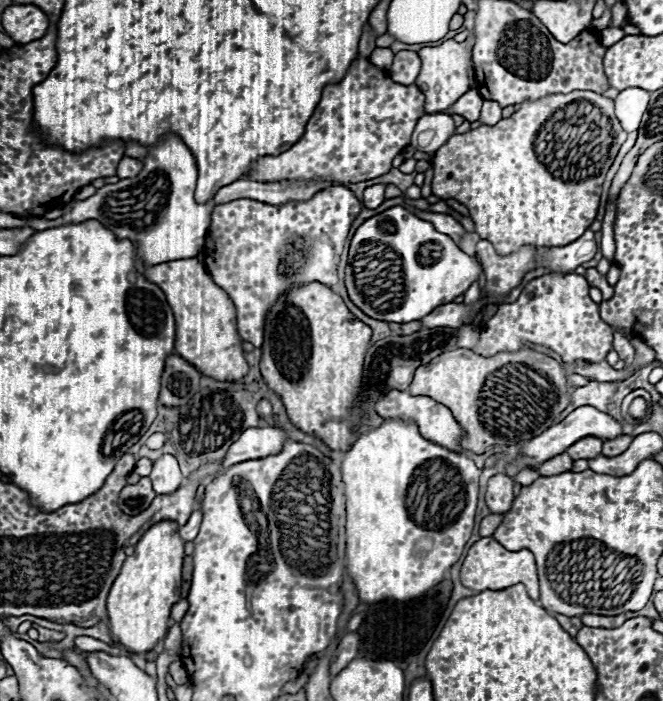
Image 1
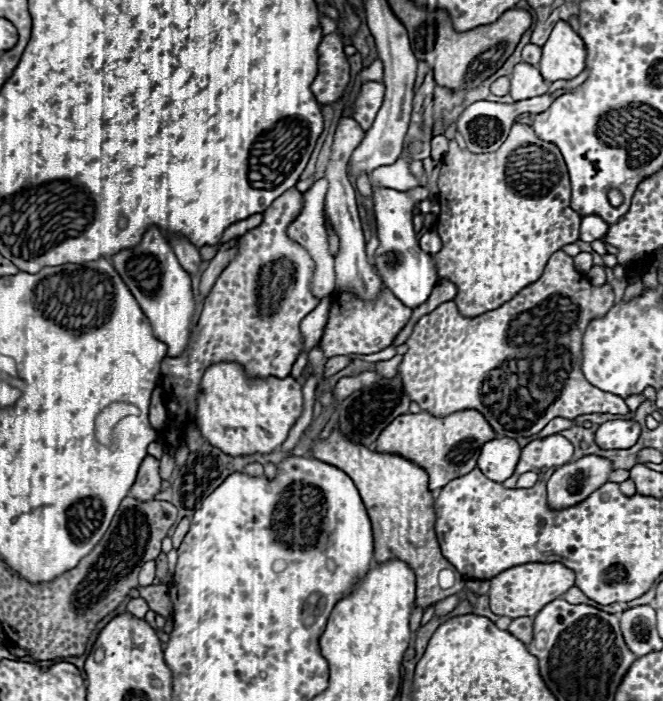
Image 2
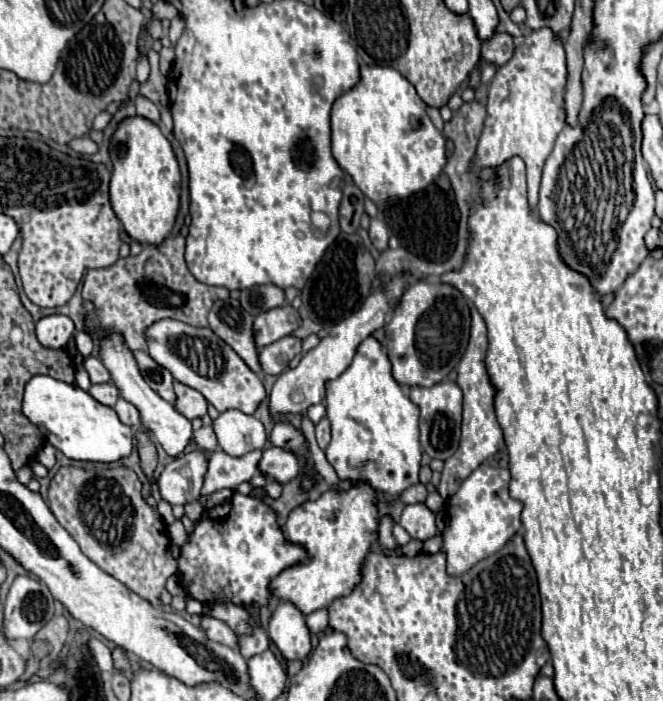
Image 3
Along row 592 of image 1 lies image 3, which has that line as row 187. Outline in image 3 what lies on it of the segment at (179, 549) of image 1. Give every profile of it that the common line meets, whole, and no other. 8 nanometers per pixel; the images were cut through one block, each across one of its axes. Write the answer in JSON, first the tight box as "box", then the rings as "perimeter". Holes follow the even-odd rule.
{"box":[110,116,180,244],"perimeter":[[[132,116],[124,118],[112,138],[110,138],[110,160],[112,160],[112,178],[110,178],[110,202],[112,208],[122,222],[124,230],[130,234],[130,238],[138,240],[140,244],[160,244],[164,236],[170,236],[170,230],[174,226],[178,204],[180,204],[180,168],[176,162],[176,156],[172,152],[170,142],[162,134],[160,126],[148,118]]]}

